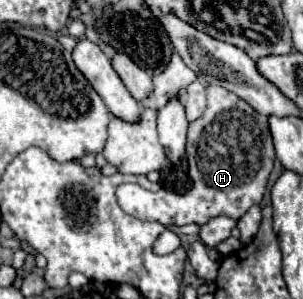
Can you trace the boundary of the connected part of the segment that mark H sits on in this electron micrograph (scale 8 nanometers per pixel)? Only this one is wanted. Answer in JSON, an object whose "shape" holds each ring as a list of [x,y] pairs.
{"shape":[[[211,85],[207,87],[207,109],[203,117],[189,125],[185,157],[191,163],[191,175],[195,181],[191,191],[185,195],[177,195],[167,189],[153,193],[135,183],[125,183],[117,189],[119,207],[137,219],[157,221],[163,225],[203,225],[217,215],[239,219],[251,205],[261,203],[275,163],[267,117],[257,113],[235,93],[219,85]]]}

